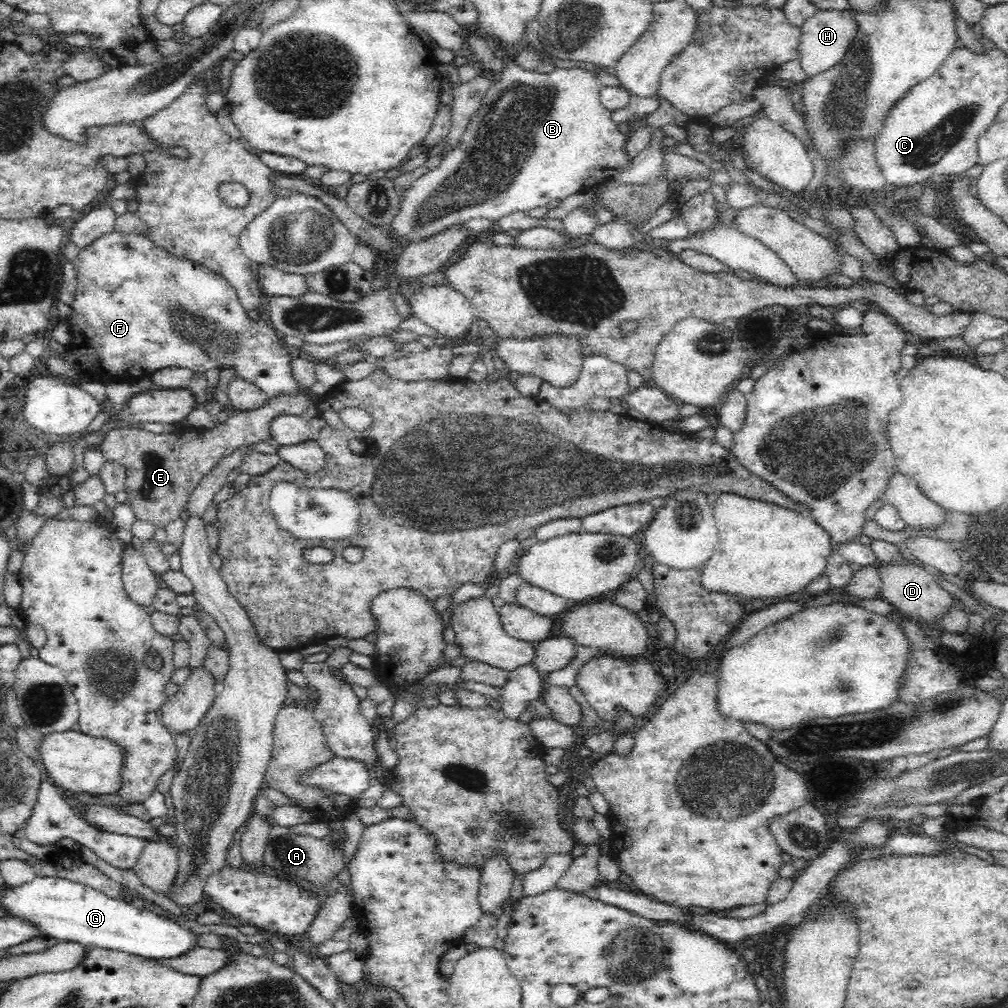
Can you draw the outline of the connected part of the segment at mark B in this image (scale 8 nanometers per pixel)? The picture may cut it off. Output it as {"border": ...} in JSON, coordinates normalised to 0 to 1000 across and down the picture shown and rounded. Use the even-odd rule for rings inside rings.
{"border":[[[508,61],[502,62],[502,67],[498,69],[494,79],[484,89],[477,107],[474,112],[466,119],[464,128],[460,131],[460,136],[454,141],[454,144],[447,148],[439,158],[436,161],[436,165],[430,169],[426,169],[421,175],[414,177],[409,183],[400,188],[401,196],[399,196],[398,204],[395,212],[391,214],[389,220],[385,223],[377,224],[384,230],[384,238],[392,242],[391,248],[387,250],[399,250],[405,243],[424,237],[426,234],[444,226],[446,223],[458,221],[468,216],[484,216],[484,218],[494,218],[502,212],[508,210],[524,211],[533,205],[540,205],[546,198],[560,198],[563,194],[567,194],[572,190],[584,190],[590,188],[599,183],[611,179],[613,175],[617,175],[619,171],[623,171],[627,167],[628,158],[625,157],[621,143],[625,140],[623,135],[615,131],[616,126],[607,120],[605,112],[599,108],[595,102],[594,92],[596,91],[597,82],[595,81],[595,73],[587,71],[587,69],[579,69],[579,67],[550,67],[548,70],[535,72],[532,70],[522,70],[510,64]]]}

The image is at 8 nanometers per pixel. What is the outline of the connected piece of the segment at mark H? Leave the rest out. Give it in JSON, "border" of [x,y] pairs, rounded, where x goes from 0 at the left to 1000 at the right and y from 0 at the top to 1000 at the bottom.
{"border":[[[812,10],[806,18],[802,18],[796,24],[794,44],[792,46],[792,59],[796,68],[802,76],[808,76],[819,69],[823,69],[839,52],[844,38],[848,33],[847,16],[844,16],[842,10]]]}

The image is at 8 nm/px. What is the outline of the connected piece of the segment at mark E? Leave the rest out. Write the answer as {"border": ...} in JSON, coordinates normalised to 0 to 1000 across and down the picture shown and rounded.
{"border":[[[310,389],[276,392],[254,407],[228,410],[223,419],[213,421],[212,425],[198,431],[191,428],[150,431],[131,421],[117,421],[101,436],[98,444],[105,457],[115,457],[125,462],[125,498],[135,516],[163,524],[171,516],[179,514],[178,508],[187,498],[188,488],[220,454],[240,442],[268,437],[270,417],[280,411],[300,413],[308,403],[313,402],[313,398]]]}

